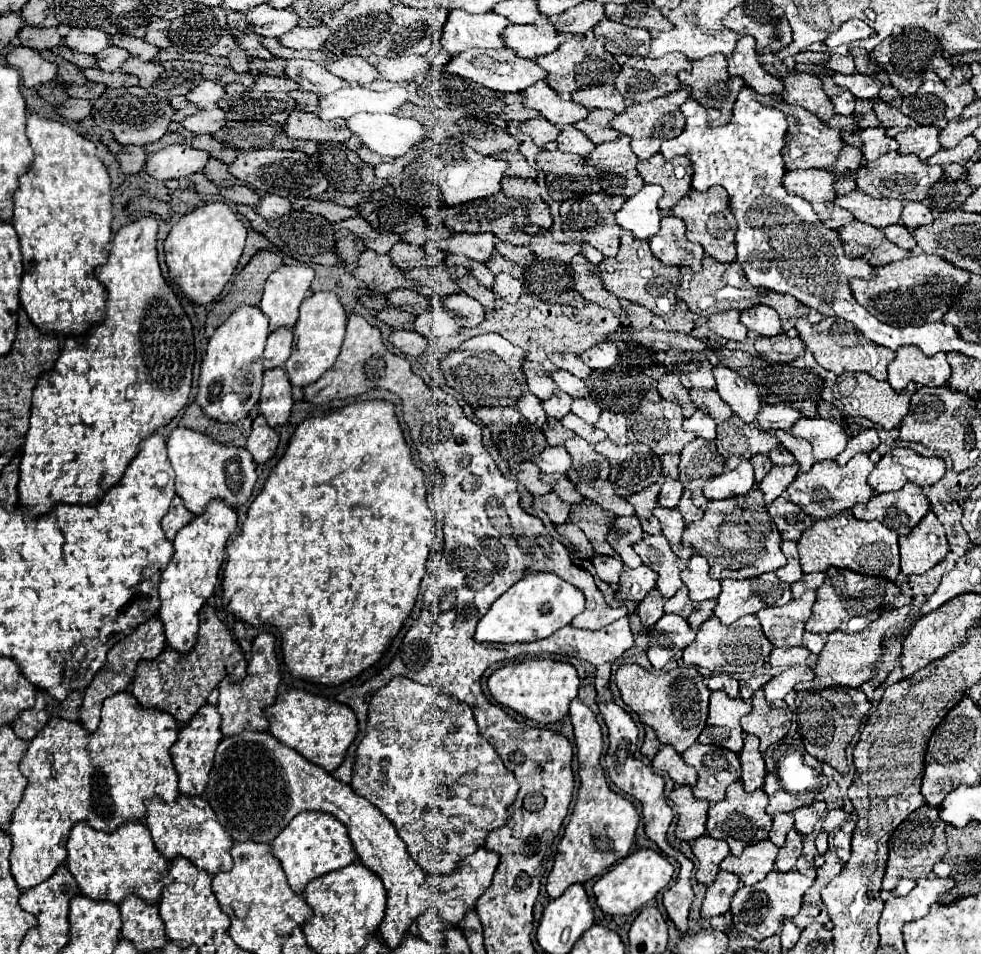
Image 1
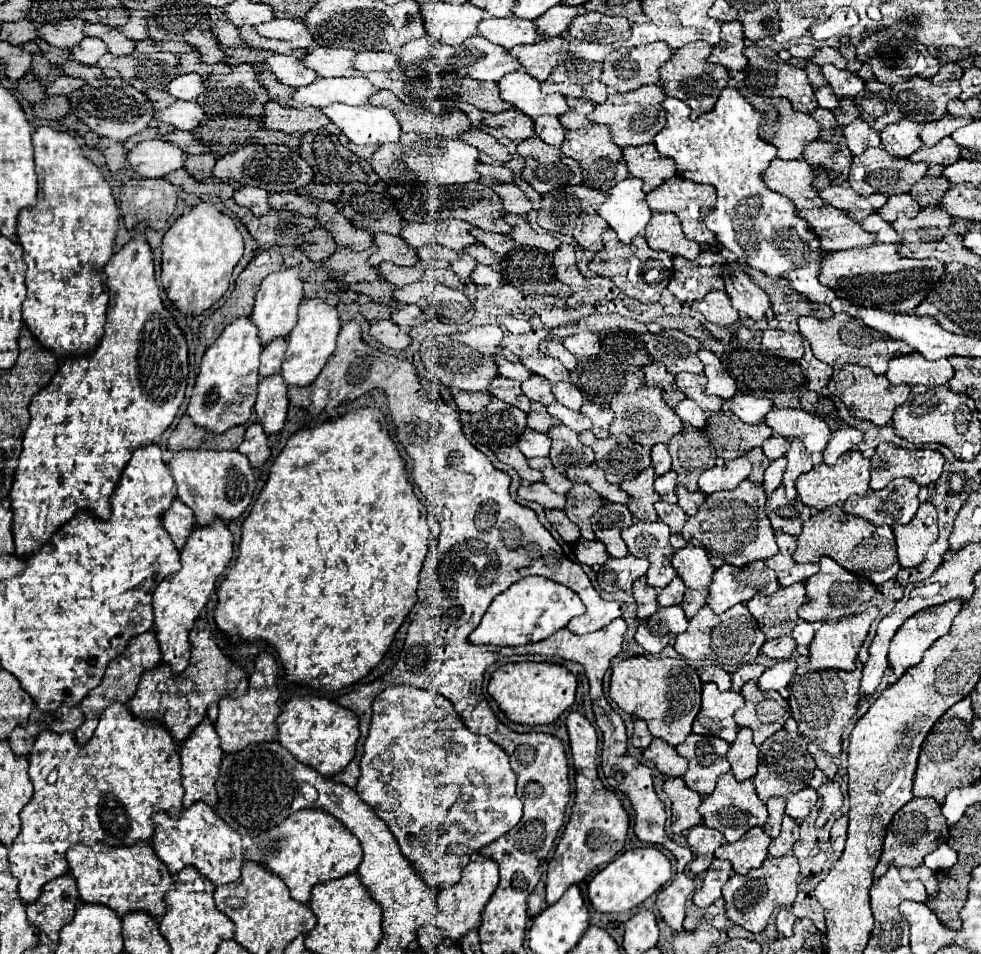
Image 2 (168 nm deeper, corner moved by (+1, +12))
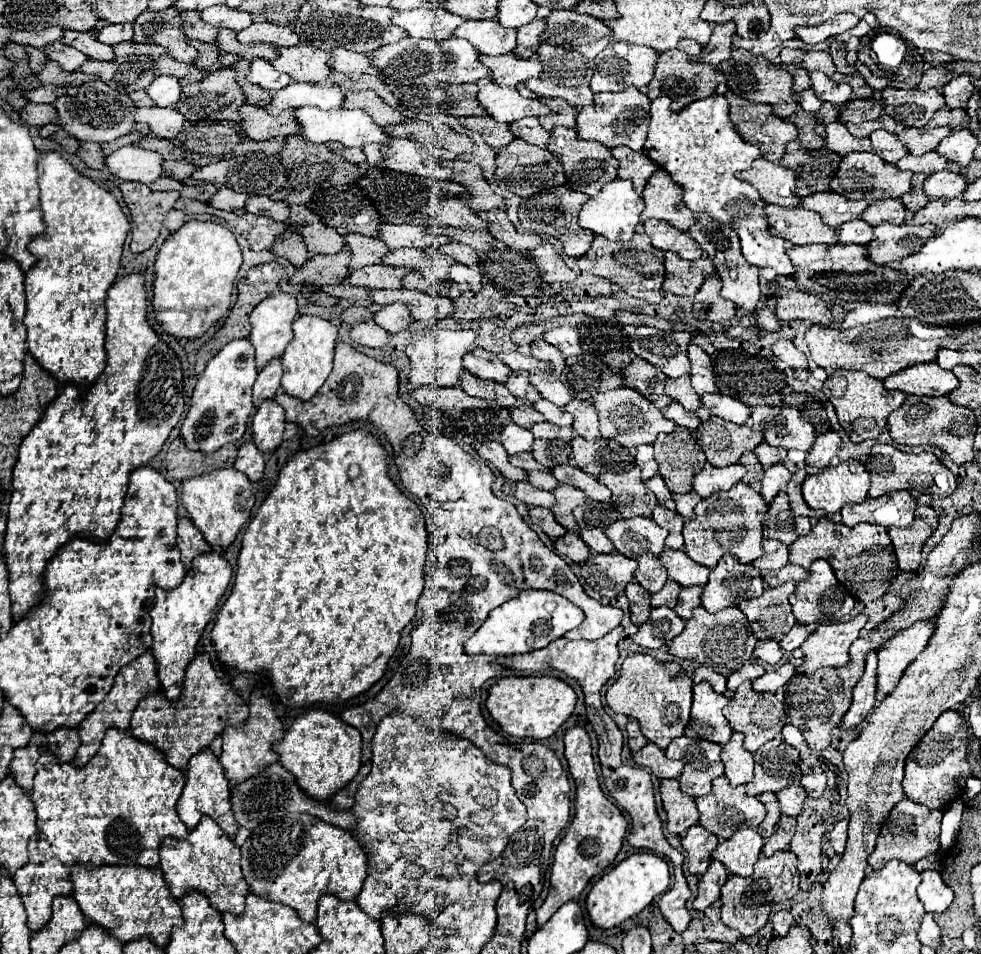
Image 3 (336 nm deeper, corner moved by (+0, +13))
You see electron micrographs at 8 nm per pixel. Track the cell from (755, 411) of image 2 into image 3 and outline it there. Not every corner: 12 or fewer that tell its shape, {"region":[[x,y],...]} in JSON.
{"region":[[703,394],[711,416],[747,424],[751,408],[731,396]]}

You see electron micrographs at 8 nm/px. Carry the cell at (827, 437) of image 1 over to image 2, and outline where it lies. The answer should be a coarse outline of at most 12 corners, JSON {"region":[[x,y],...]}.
{"region":[[772,409],[766,425],[784,437],[802,437],[822,453],[832,435],[828,423],[804,409]]}

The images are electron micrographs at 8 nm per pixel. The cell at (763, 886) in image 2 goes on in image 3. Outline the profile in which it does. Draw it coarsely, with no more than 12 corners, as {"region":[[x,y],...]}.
{"region":[[761,856],[749,878],[729,876],[721,918],[743,936],[799,890],[797,856]]}

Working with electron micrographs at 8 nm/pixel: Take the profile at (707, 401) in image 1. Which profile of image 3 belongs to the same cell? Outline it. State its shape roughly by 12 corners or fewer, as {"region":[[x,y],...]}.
{"region":[[689,374],[669,378],[665,394],[685,410],[699,408]]}

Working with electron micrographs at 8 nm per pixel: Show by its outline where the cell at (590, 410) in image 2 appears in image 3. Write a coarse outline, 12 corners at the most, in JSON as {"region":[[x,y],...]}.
{"region":[[571,400],[565,410],[573,414],[573,430],[599,428],[595,410],[583,400]]}

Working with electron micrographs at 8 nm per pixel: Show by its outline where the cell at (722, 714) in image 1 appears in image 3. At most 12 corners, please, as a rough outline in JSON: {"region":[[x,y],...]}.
{"region":[[711,684],[693,686],[687,738],[727,744],[733,730],[723,716],[727,696]]}

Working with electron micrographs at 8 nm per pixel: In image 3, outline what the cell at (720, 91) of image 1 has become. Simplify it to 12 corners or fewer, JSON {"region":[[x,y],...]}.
{"region":[[681,40],[659,54],[647,96],[671,110],[715,92],[715,68],[691,62],[701,46]]}

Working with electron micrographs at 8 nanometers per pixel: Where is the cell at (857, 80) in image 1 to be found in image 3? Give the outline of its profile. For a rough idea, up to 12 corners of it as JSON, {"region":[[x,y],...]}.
{"region":[[811,72],[811,88],[819,100],[841,106],[851,100],[849,84]]}

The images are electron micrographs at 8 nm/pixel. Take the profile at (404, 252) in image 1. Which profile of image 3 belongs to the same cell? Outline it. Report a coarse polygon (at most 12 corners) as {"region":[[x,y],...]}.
{"region":[[345,236],[349,268],[377,264],[389,248],[379,238]]}

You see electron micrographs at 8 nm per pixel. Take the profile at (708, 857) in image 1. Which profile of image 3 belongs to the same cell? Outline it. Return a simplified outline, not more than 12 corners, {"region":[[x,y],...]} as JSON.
{"region":[[699,824],[681,846],[691,874],[701,876],[719,840]]}

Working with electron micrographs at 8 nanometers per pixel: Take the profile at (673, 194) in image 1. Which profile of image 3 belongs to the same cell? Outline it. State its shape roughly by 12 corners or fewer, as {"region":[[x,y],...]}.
{"region":[[613,148],[617,178],[631,180],[637,194],[657,170],[653,160],[631,148]]}

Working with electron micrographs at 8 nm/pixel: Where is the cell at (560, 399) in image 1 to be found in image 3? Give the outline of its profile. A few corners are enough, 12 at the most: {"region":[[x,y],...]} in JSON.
{"region":[[511,372],[501,382],[515,398],[539,400],[539,392],[527,384],[529,372]]}

